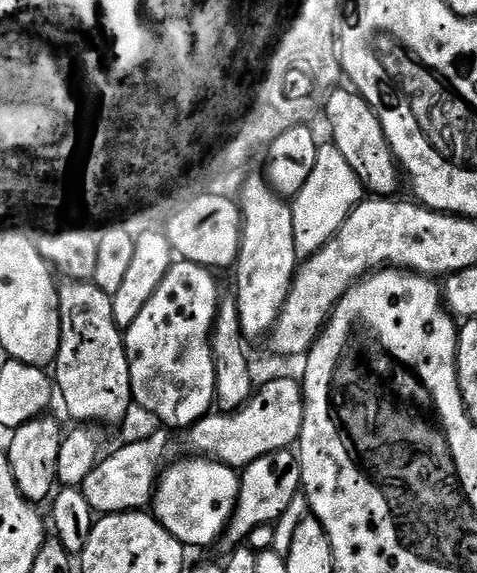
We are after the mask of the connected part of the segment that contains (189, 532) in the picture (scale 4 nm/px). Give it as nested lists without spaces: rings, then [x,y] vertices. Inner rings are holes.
[[[190,458],[194,459],[171,462],[159,474],[158,485],[154,488],[152,514],[183,546],[193,549],[206,547],[221,538],[238,504],[240,475],[235,468],[227,467],[217,459]]]

